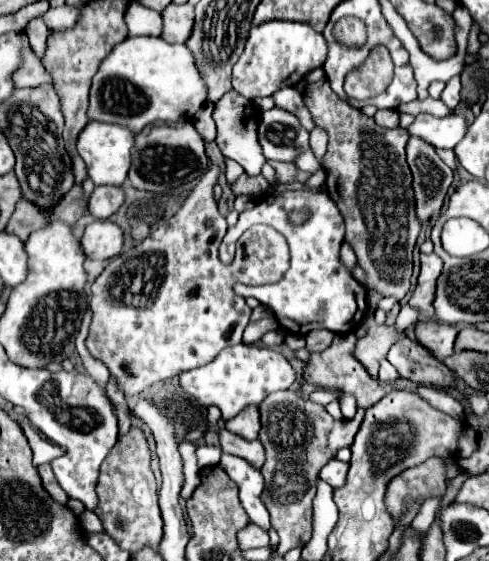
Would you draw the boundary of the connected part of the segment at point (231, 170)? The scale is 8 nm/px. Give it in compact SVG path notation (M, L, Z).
M225 160L225 174L227 174L227 182L233 184L237 180L237 176L243 174L243 168L233 160Z

